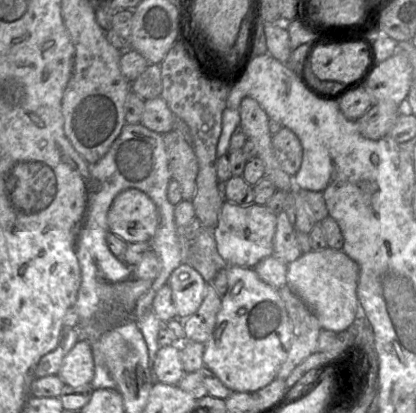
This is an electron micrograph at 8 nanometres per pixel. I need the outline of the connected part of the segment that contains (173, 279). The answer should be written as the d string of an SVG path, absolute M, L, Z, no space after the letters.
M185 262L171 273L168 285L172 290L177 318L184 320L198 310L206 283L200 273Z

